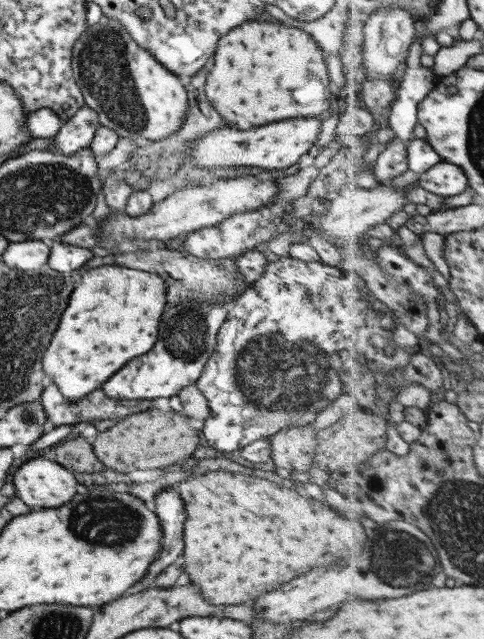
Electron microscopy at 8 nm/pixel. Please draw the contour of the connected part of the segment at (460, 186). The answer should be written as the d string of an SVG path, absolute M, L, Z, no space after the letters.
M441 162L420 175L416 185L423 187L431 193L445 197L453 197L463 193L468 183L467 175L462 167L451 162Z

